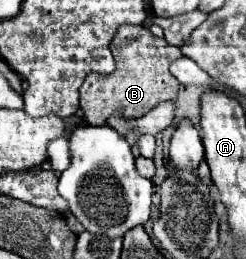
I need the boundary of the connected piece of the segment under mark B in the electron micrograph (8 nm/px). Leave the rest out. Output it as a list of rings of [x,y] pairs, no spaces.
[[[121,25],[111,41],[111,53],[117,69],[111,75],[91,73],[81,85],[81,109],[85,111],[87,123],[105,125],[115,111],[125,117],[143,117],[159,105],[159,101],[171,101],[177,97],[179,81],[171,75],[169,65],[181,57],[179,47],[155,37],[143,25]]]

